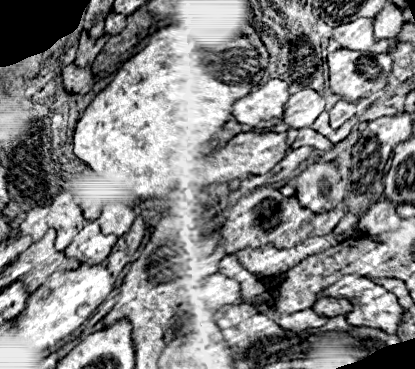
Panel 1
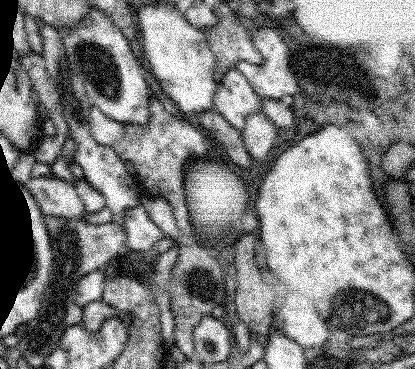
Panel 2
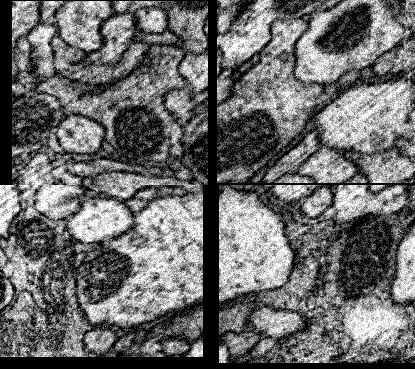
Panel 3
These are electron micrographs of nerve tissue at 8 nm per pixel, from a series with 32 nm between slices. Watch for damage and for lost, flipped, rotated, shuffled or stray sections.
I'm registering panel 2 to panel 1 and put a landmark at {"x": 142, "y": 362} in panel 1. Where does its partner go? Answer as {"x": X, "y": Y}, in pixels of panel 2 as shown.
{"x": 112, "y": 131}

